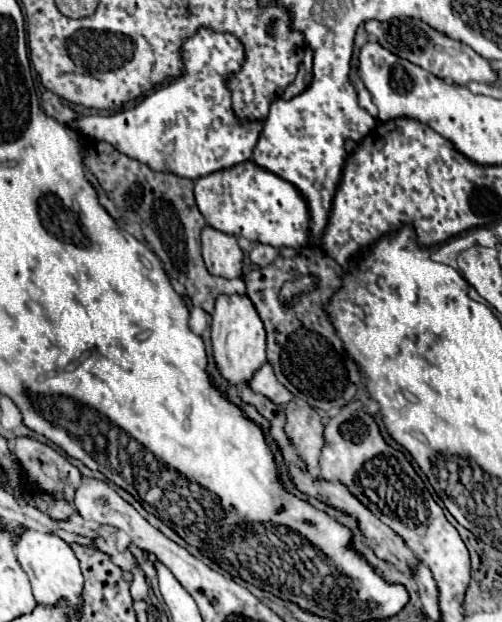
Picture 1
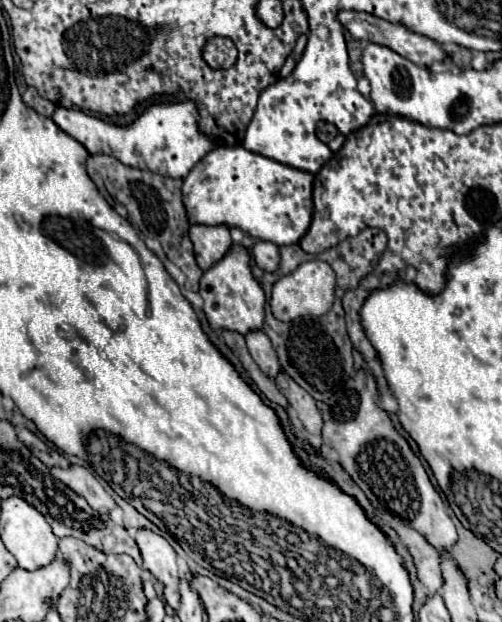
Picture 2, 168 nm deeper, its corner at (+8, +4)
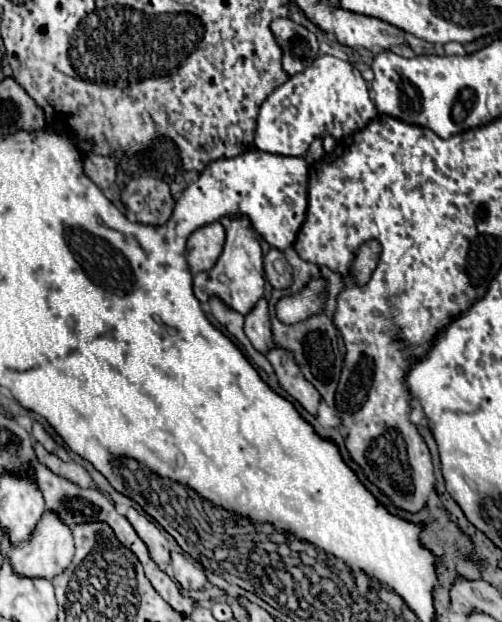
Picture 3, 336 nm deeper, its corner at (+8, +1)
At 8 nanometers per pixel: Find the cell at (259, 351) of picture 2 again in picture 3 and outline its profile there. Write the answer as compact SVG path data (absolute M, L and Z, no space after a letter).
M261 298L257 306L245 316L245 334L255 346L255 350L259 350L261 354L267 354L267 350L275 346L271 340L271 324L265 298Z

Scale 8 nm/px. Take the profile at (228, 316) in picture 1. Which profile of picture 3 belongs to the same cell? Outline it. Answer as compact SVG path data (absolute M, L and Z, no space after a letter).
M247 218L231 220L231 228L227 230L227 242L223 248L223 254L219 256L217 264L207 270L199 272L193 278L193 292L199 298L199 302L209 302L213 296L217 296L227 308L247 316L255 304L263 298L263 254L259 248L259 242L253 238L253 228L247 222Z

